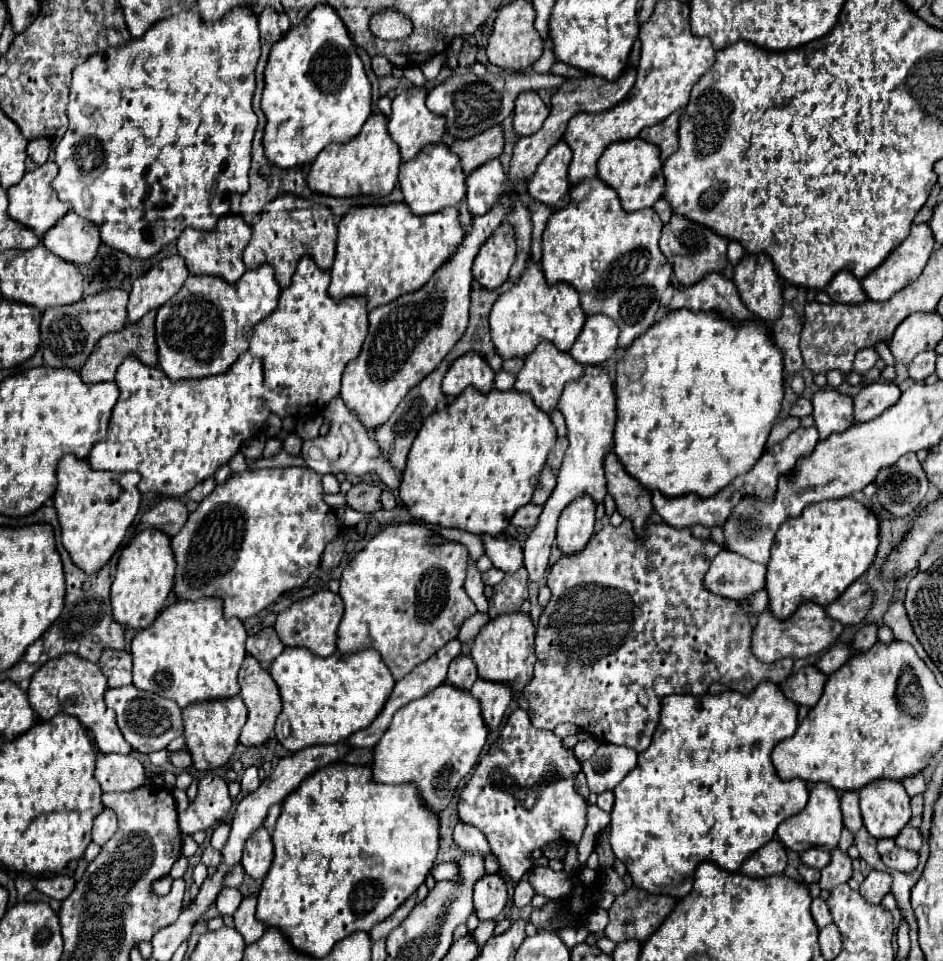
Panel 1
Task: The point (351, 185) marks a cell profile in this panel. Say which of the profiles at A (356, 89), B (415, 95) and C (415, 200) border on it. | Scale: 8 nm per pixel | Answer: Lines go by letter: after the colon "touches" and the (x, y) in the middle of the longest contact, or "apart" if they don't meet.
A: touches (340, 143)
B: touches (393, 140)
C: touches (398, 173)

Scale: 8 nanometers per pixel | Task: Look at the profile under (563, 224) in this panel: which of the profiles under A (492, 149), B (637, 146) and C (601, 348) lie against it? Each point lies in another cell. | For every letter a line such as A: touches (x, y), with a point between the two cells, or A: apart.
A: apart
B: touches (619, 198)
C: touches (613, 321)

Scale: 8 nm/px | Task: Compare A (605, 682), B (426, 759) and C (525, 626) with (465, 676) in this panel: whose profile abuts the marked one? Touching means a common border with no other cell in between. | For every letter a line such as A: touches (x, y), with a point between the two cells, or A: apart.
A: apart
B: touches (457, 687)
C: touches (474, 665)

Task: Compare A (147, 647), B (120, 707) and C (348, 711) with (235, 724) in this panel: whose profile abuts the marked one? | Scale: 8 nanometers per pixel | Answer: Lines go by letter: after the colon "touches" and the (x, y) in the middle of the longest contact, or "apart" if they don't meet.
A: touches (210, 699)
B: touches (182, 722)
C: apart

